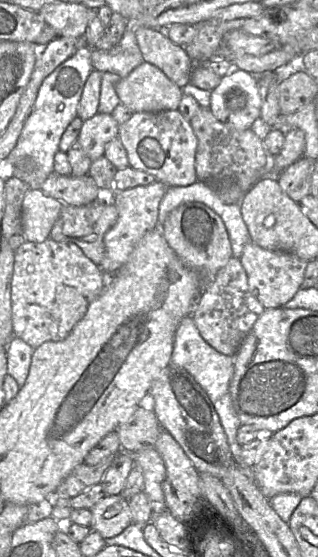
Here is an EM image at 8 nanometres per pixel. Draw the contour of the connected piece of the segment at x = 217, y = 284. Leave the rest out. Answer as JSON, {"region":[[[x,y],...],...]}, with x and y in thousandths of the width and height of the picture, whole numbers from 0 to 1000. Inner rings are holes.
{"region":[[[730,461],[660,504],[642,504],[642,519],[610,546],[601,564],[588,567],[604,569],[629,601],[664,623],[701,637],[736,641],[761,612],[830,557],[827,548],[786,524],[777,492],[755,467]]]}

